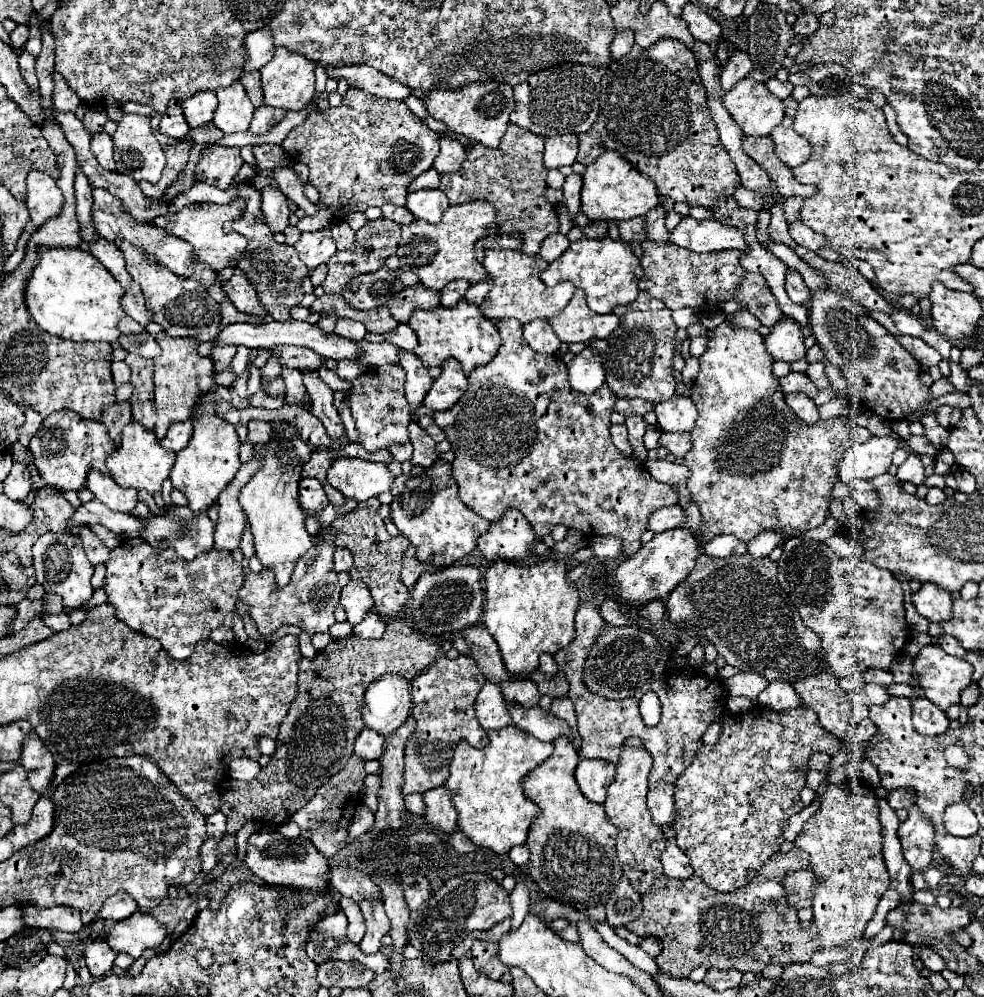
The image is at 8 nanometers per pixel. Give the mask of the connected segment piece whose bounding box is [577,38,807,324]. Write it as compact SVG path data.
M661 38L649 48L639 48L635 44L625 58L611 62L607 74L601 78L599 102L601 102L601 110L599 110L595 124L579 136L581 146L579 146L577 162L587 166L593 160L597 160L605 150L615 150L623 158L627 158L639 172L643 172L655 180L659 196L671 198L673 202L685 202L689 206L713 208L715 218L721 220L723 224L741 226L749 238L749 250L741 252L741 266L749 272L759 272L767 280L767 284L769 284L771 292L775 294L779 308L783 310L785 316L793 318L799 324L807 324L807 310L803 306L797 306L795 302L791 302L785 292L787 266L783 264L783 260L773 256L769 250L761 248L761 244L755 240L757 212L739 208L733 198L735 188L741 184L737 182L737 170L733 166L733 160L729 158L727 150L719 142L717 128L713 124L713 118L711 118L707 102L705 102L705 88L703 88L701 78L697 74L697 62L693 58L693 52L683 42L673 40L673 38Z

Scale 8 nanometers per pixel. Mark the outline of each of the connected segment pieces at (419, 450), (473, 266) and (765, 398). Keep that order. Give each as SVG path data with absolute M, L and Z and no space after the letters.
M417 422L409 424L409 442L413 444L413 456L411 456L411 464L419 464L429 468L435 460L437 460L437 452L435 452L435 440L429 438L429 434L425 434L425 430L421 430L417 426Z
M485 200L469 204L449 206L443 212L441 222L429 224L425 220L413 220L409 226L401 226L401 238L397 246L399 270L411 270L425 286L441 290L453 280L467 280L469 284L487 278L483 266L475 260L475 242L483 236L495 234L495 208Z
M729 320L707 332L707 350L699 356L699 364L701 370L691 388L691 400L699 410L699 418L691 430L693 446L685 454L683 464L689 468L687 488L703 516L701 544L717 534L733 534L749 542L767 528L797 534L821 526L829 514L831 488L839 480L833 464L855 444L855 424L847 416L819 420L813 426L801 422L787 406L779 382L771 372L773 358L765 350L763 336L747 328L737 328Z

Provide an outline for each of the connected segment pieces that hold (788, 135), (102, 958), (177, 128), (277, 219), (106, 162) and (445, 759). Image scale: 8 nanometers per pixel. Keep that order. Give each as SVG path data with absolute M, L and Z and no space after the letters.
M789 96L783 100L785 102L785 118L779 126L773 128L771 132L771 138L775 142L775 154L779 156L781 162L785 162L789 168L797 168L799 164L807 162L809 160L809 154L811 154L811 146L805 138L801 138L799 134L793 132L793 118L797 114L797 108L799 108L799 102Z
M103 938L91 942L85 948L85 962L87 962L87 968L89 968L91 976L101 978L101 976L109 974L111 968L113 968L115 956L117 954L113 954L113 950L109 950L109 946L103 942Z
M169 102L167 104L167 112L161 114L159 132L169 136L169 138L183 138L189 132L189 124L185 122L185 116L181 112L179 102Z
M265 188L263 192L263 214L265 214L265 222L269 226L269 230L273 234L283 232L289 226L289 208L287 208L287 198L285 194L281 194L281 190L277 188Z
M105 130L95 132L93 140L93 154L97 154L97 160L101 162L101 166L105 166L107 170L115 170L115 162L113 162L113 140Z
M459 654L455 660L439 656L429 670L421 672L411 682L411 714L417 720L417 728L405 746L405 784L401 790L403 796L413 792L423 794L443 784L459 740L465 739L475 748L487 742L487 732L479 726L475 716L475 698L485 682L487 680L481 674L477 662L463 654Z

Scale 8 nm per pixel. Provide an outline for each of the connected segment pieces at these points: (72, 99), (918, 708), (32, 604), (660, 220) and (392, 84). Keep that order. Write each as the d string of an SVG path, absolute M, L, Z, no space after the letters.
M53 72L53 106L57 112L77 112L79 108L85 108L85 104L81 102L81 98L69 88L69 84L65 82L65 78L61 78L61 74Z
M927 698L913 700L913 726L921 736L939 736L949 730L949 718Z
M25 598L15 608L17 608L17 616L9 624L9 630L7 630L9 636L15 636L17 632L21 632L25 628L25 624L29 620L33 620L37 614L43 614L43 600L27 600Z
M657 206L657 208L649 210L647 216L645 216L645 222L647 222L647 226L645 226L647 240L657 242L657 244L661 244L661 242L669 244L671 242L669 240L669 230L665 228L665 210L663 210L663 206Z
M341 66L337 70L327 68L327 74L337 80L345 78L349 82L349 86L357 86L379 98L405 100L413 94L413 88L409 88L409 86L397 82L395 78L389 78L369 66Z

